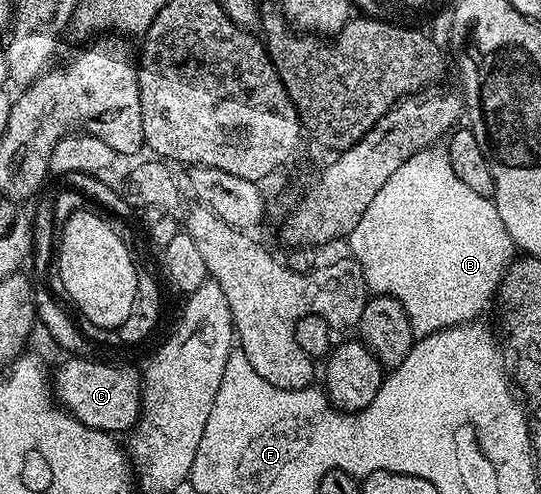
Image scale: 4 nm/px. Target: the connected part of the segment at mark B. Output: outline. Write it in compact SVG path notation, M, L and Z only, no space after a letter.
M445 147L424 149L411 155L411 159L383 183L375 199L371 199L367 211L363 211L363 219L359 219L355 231L349 233L347 244L353 252L350 253L352 260L357 261L363 271L365 284L374 294L390 293L403 303L403 311L407 311L417 337L478 320L489 300L492 297L494 300L500 290L509 262L515 257L515 246L511 235L507 235L503 219L499 219L497 202L492 197L478 195L460 181L451 168L449 150Z

